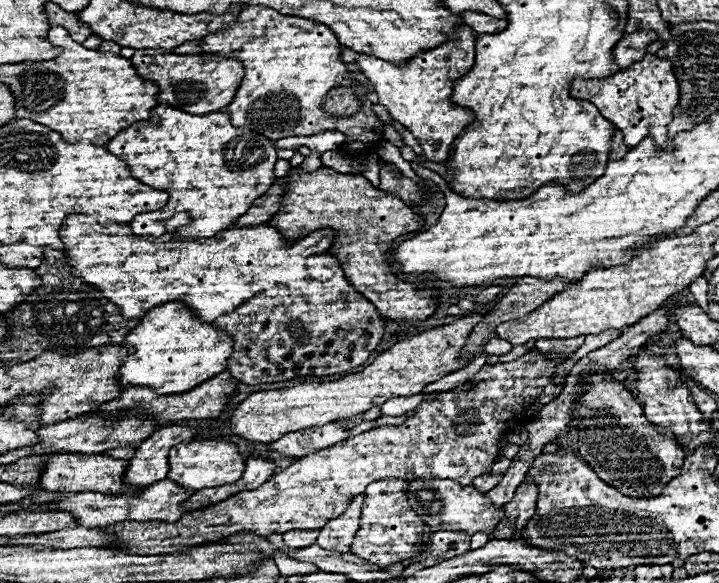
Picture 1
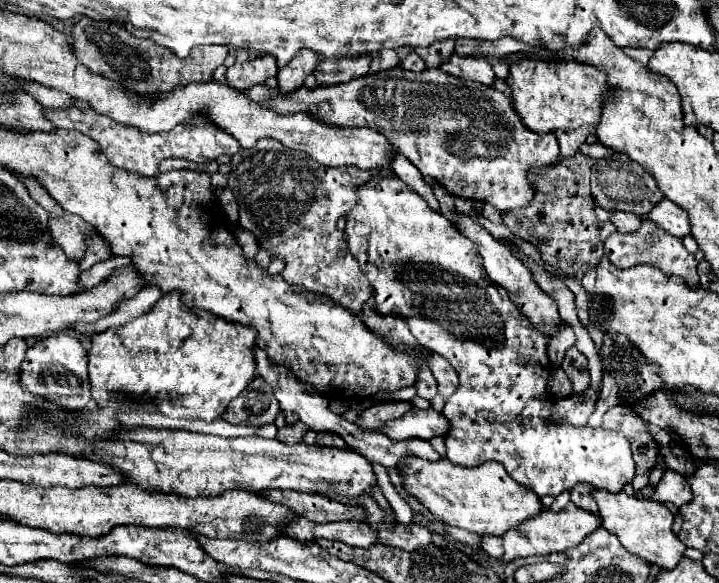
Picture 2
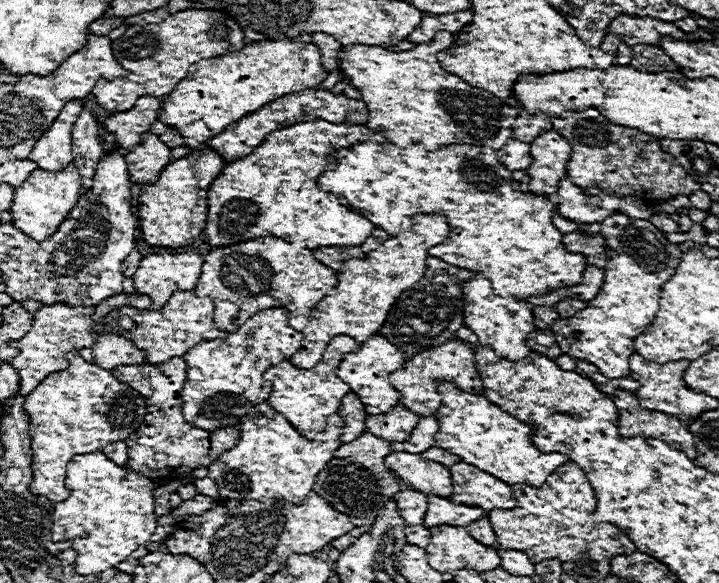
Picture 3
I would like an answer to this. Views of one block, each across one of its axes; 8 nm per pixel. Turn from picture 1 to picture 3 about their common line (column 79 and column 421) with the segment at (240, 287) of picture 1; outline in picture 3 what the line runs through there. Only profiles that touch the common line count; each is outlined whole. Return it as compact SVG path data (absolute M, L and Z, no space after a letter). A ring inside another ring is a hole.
M412 216L402 224L398 236L388 238L364 258L346 260L336 272L336 286L320 300L318 306L300 309L300 312L298 309L288 309L289 325L304 334L304 346L290 358L290 362L298 368L312 368L334 336L350 336L356 342L366 342L370 336L374 336L384 324L392 302L396 302L404 290L422 278L426 270L428 248L444 242L446 238L448 222L444 216Z

